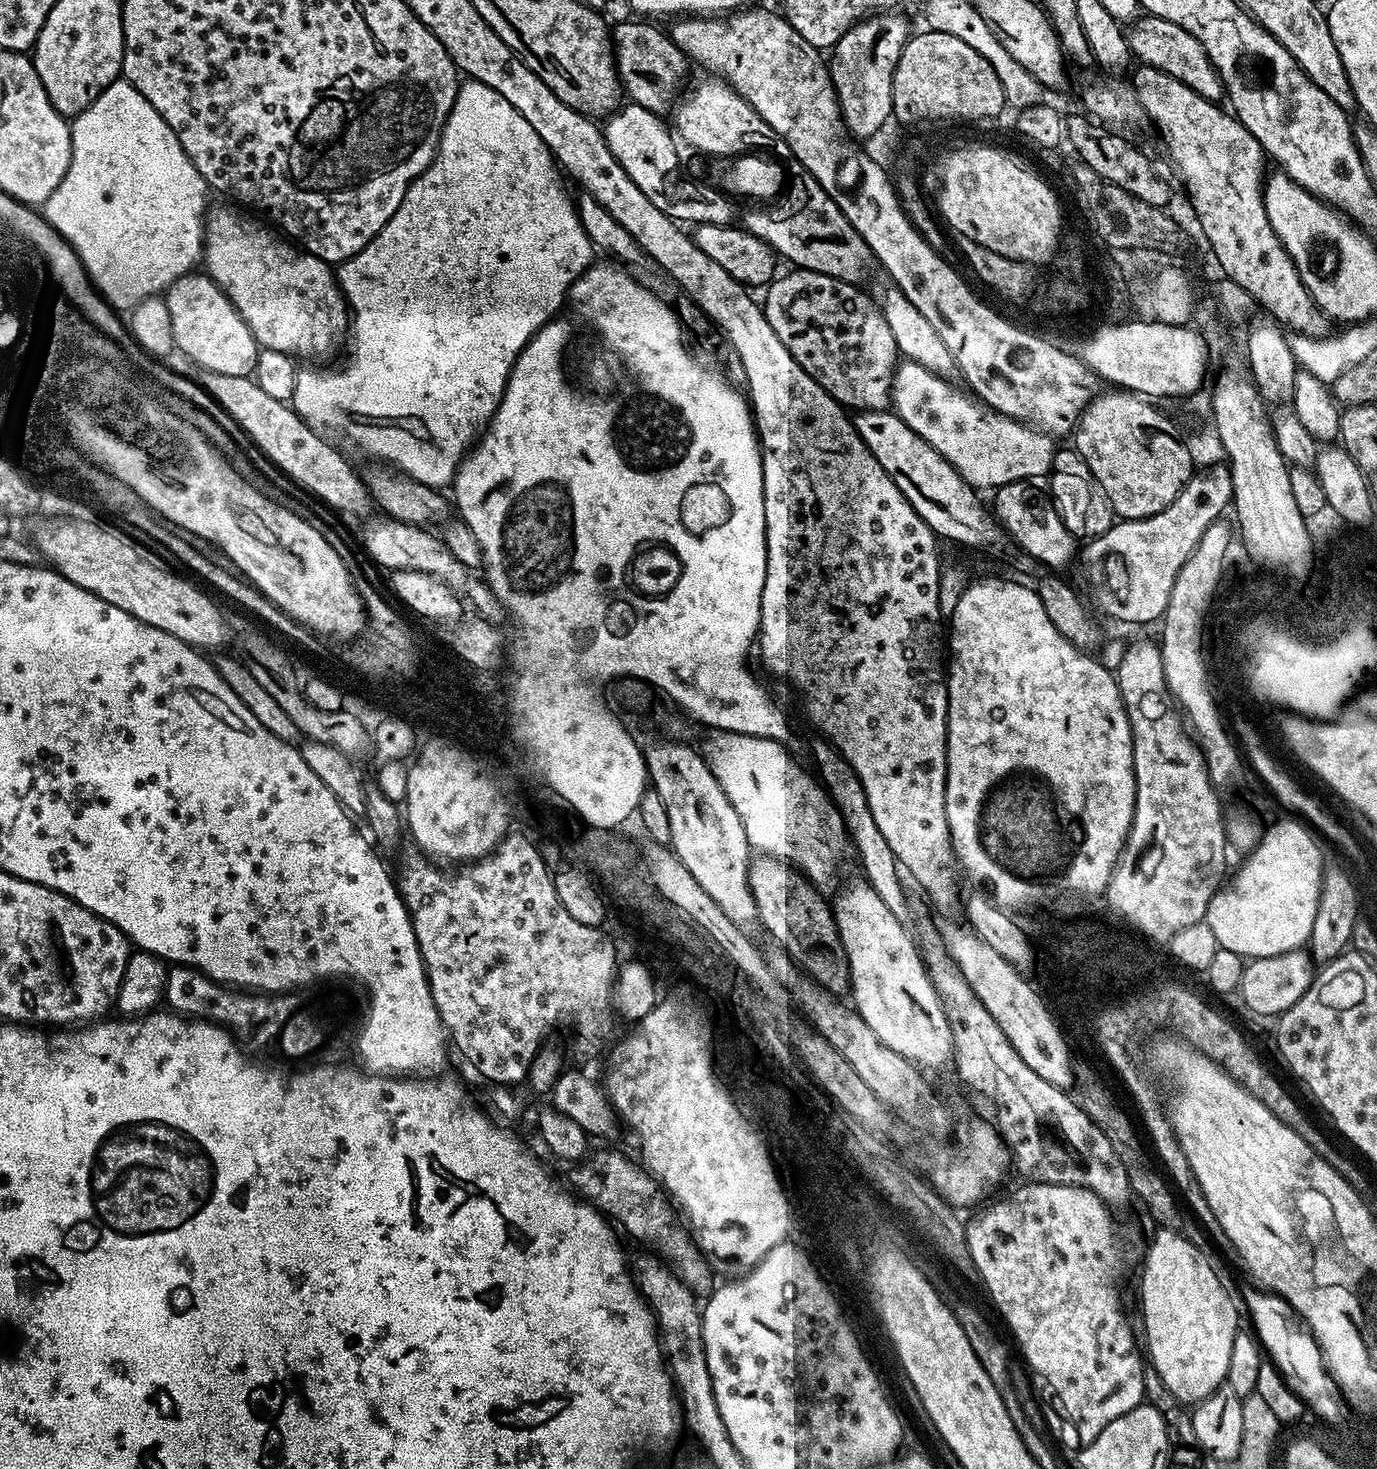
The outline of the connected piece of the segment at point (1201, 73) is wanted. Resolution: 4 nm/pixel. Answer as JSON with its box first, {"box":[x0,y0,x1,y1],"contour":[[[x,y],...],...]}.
{"box":[1127,14,1225,102],"contour":[[[1147,14],[1141,15],[1131,28],[1127,33],[1128,45],[1133,55],[1138,60],[1141,59],[1143,65],[1157,68],[1178,78],[1183,84],[1190,86],[1190,90],[1194,90],[1207,100],[1216,102],[1225,95],[1224,85],[1220,83],[1220,75],[1210,62],[1204,47],[1198,42],[1198,38],[1194,38],[1194,34],[1182,30],[1182,26],[1174,26],[1174,22],[1166,22],[1166,18]]]}

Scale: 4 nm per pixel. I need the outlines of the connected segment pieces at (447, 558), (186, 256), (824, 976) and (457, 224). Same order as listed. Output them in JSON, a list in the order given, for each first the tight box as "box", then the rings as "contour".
[{"box":[364,518,505,622],"contour":[[[380,518],[380,521],[365,534],[364,548],[382,567],[393,568],[393,573],[416,571],[440,579],[453,592],[463,594],[468,600],[472,599],[473,606],[478,610],[476,612],[485,620],[499,622],[498,620],[505,619],[504,607],[500,605],[499,598],[492,593],[487,583],[483,579],[475,580],[472,577],[475,575],[470,574],[470,569],[454,558],[454,554],[450,552],[445,541],[432,532],[435,531],[428,528],[416,528],[412,524],[402,523],[401,520]]]},{"box":[42,79,210,296],"contour":[[[126,79],[115,80],[87,110],[74,117],[70,127],[72,130],[72,161],[68,167],[68,172],[62,178],[62,182],[56,187],[52,197],[42,206],[42,210],[47,212],[56,222],[57,231],[65,237],[79,256],[86,252],[86,246],[108,246],[108,244],[114,246],[114,242],[118,242],[116,244],[118,250],[120,252],[128,250],[128,254],[134,254],[138,268],[144,268],[146,290],[150,290],[152,296],[160,296],[179,276],[189,275],[195,269],[192,267],[196,263],[198,265],[201,263],[204,255],[204,225],[206,213],[210,208],[207,196],[210,189],[207,182],[202,178],[202,174],[198,174],[194,162],[190,162],[186,150],[182,150],[182,142],[178,142],[174,130],[170,130],[170,126],[166,126],[166,118],[162,118],[162,114],[158,114],[158,110],[154,110],[154,106],[150,106],[150,102],[146,102],[146,98],[142,98],[140,91]]]},{"box":[748,855,849,998],"contour":[[[757,855],[748,866],[748,881],[754,894],[759,923],[781,944],[783,951],[796,961],[808,979],[840,998],[849,991],[848,959],[836,930],[831,903],[823,900],[812,881],[801,876],[782,860]]]},{"box":[290,78,594,490],"contour":[[[471,78],[465,79],[463,83],[456,89],[456,101],[448,115],[446,126],[442,130],[442,138],[440,139],[440,149],[436,151],[436,157],[432,160],[432,165],[429,166],[425,172],[418,178],[414,178],[414,182],[406,190],[406,194],[402,198],[402,206],[398,206],[398,210],[394,210],[394,218],[390,218],[390,222],[386,222],[386,226],[382,226],[382,230],[374,239],[371,240],[367,246],[362,250],[358,250],[358,254],[354,254],[345,260],[338,268],[338,279],[340,281],[340,289],[344,292],[344,299],[348,301],[350,309],[350,344],[352,340],[352,349],[348,352],[348,361],[345,362],[341,368],[336,368],[332,372],[332,377],[328,380],[327,367],[324,366],[304,366],[304,369],[296,376],[296,385],[292,388],[292,397],[290,403],[300,417],[302,417],[307,424],[319,435],[324,437],[334,445],[335,448],[341,450],[349,450],[353,448],[356,452],[361,452],[364,456],[369,456],[372,460],[380,460],[376,462],[383,462],[385,465],[391,466],[397,472],[403,472],[405,476],[412,480],[422,482],[430,488],[437,490],[443,489],[443,484],[451,485],[455,481],[457,472],[460,469],[460,463],[464,461],[464,457],[468,455],[470,449],[475,445],[478,437],[487,428],[488,423],[492,421],[492,415],[498,410],[500,400],[504,397],[504,391],[508,385],[508,376],[512,373],[512,368],[516,365],[518,354],[522,354],[522,350],[532,341],[532,336],[538,334],[538,330],[543,324],[548,323],[557,315],[556,312],[560,307],[565,307],[566,301],[569,299],[572,287],[577,278],[588,268],[591,268],[594,263],[594,249],[590,238],[586,234],[586,230],[580,221],[580,214],[578,211],[577,201],[572,200],[570,193],[564,189],[565,177],[562,175],[561,169],[558,167],[556,160],[552,156],[552,151],[546,145],[540,143],[537,131],[534,126],[530,126],[530,122],[526,122],[526,118],[522,118],[522,114],[518,114],[518,110],[514,110],[514,106],[510,106],[510,102],[506,102],[506,98],[502,98],[502,94],[498,94],[498,90],[494,90],[490,86],[486,86],[482,82],[473,80]]]}]

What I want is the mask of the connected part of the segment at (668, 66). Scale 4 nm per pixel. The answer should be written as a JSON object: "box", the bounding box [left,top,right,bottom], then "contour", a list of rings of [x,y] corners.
{"box":[613,20,690,116],"contour":[[[648,20],[622,22],[613,27],[613,52],[621,89],[631,103],[638,104],[652,113],[664,116],[671,111],[681,84],[688,74],[690,61],[672,38]]]}

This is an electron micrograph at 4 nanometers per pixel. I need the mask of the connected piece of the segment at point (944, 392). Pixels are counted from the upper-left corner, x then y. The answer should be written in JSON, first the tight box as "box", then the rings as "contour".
{"box":[890,360,1058,490],"contour":[[[904,360],[897,363],[896,372],[892,376],[890,404],[902,422],[910,426],[919,438],[925,439],[970,487],[975,490],[995,490],[1015,480],[1031,481],[1032,476],[1040,476],[1053,467],[1058,444],[1047,432],[1025,424],[1023,420],[1003,416],[1001,412],[988,407],[983,400],[969,394],[963,387],[955,388],[954,385],[952,380],[943,380],[938,374],[926,370],[926,366],[918,366],[913,360]]]}

